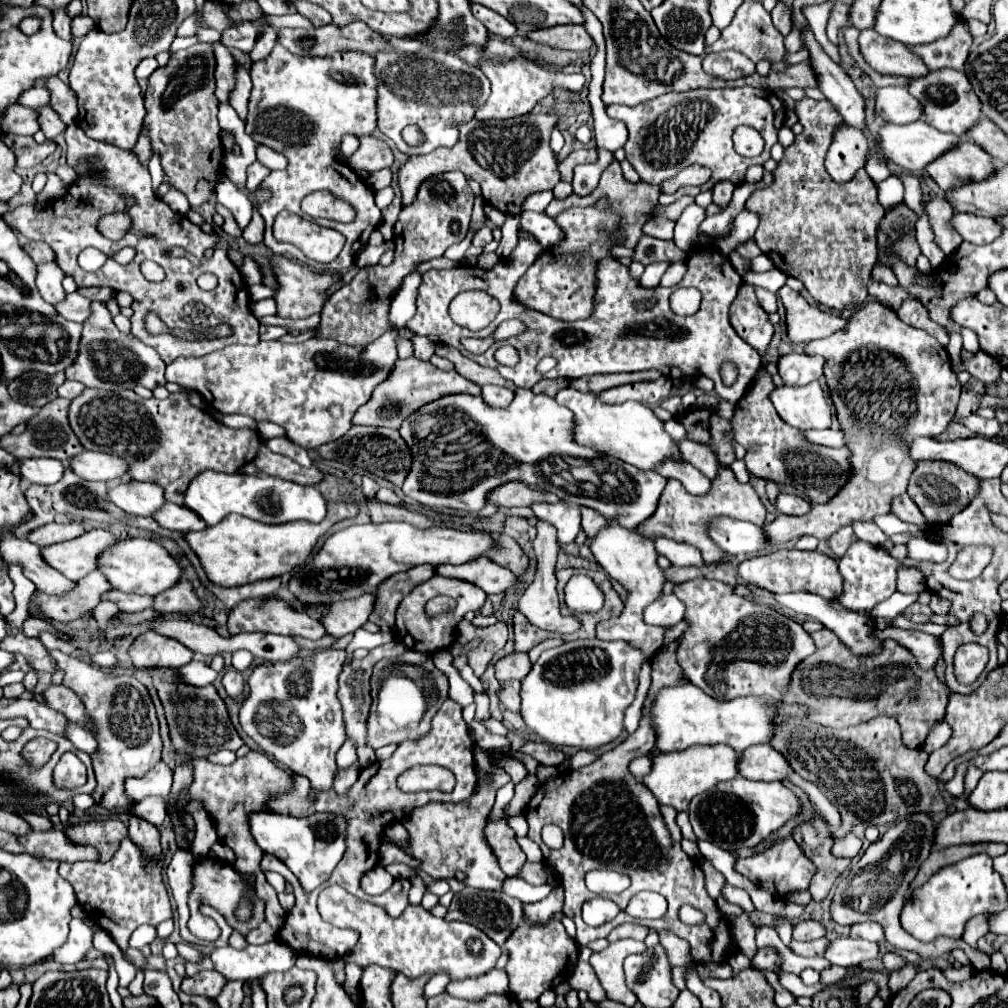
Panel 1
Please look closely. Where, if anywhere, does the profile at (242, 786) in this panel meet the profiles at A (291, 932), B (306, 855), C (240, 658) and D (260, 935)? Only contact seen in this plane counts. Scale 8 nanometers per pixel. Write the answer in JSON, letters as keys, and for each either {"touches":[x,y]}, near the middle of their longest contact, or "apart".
{"A":{"touches":[260,863]},"B":{"touches":[251,833]},"C":"apart","D":{"touches":[270,925]}}

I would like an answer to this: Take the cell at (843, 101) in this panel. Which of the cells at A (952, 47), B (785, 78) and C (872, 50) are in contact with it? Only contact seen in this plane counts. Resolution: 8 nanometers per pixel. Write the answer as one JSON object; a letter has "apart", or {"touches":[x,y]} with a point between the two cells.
{"A":"apart","B":{"touches":[813,72]},"C":"apart"}

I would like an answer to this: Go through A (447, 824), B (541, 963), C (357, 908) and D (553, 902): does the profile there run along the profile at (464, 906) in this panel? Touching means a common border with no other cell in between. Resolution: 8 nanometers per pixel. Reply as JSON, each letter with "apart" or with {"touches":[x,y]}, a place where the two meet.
{"A":{"touches":[484,890]},"B":{"touches":[510,933]},"C":{"touches":[475,927]},"D":{"touches":[522,910]}}

